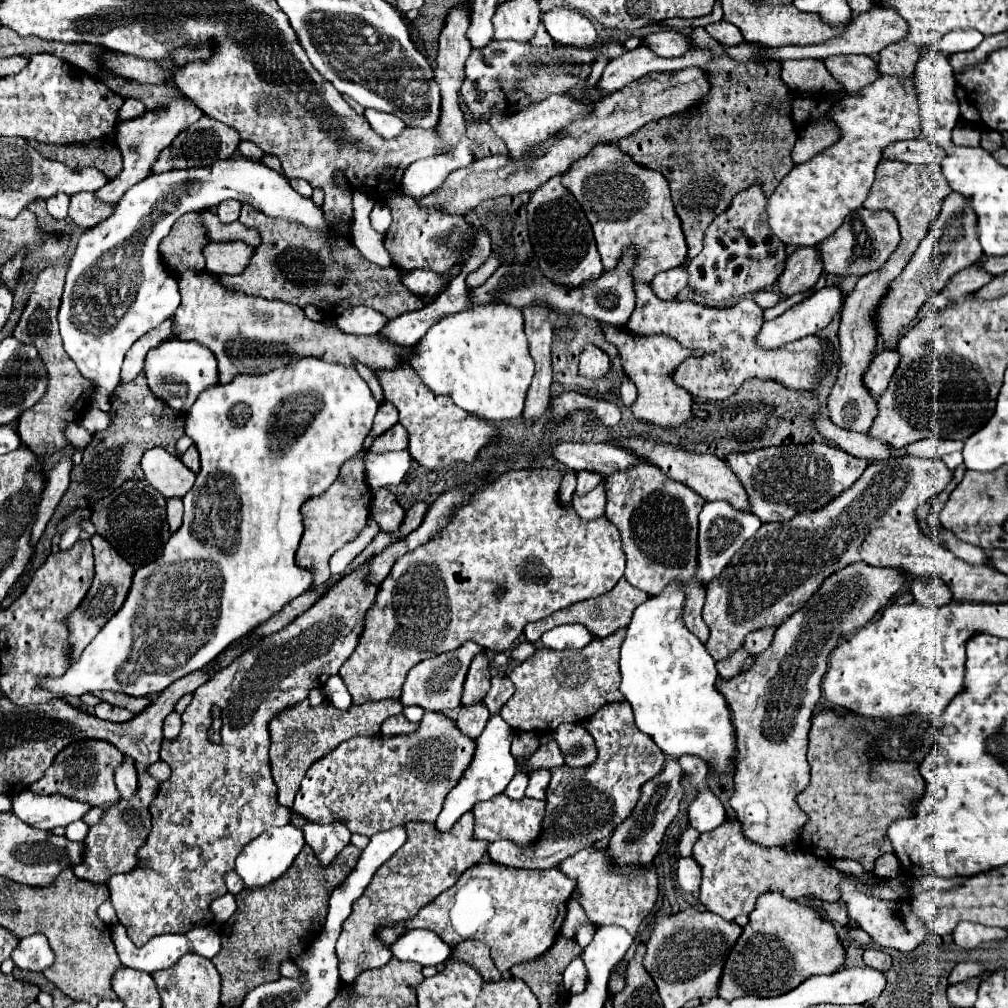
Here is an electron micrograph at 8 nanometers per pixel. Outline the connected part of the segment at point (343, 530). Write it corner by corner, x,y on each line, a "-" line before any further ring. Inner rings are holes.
383,402
375,414
373,420
373,428
369,432
369,436
365,438
365,446
363,450
353,456
351,460
347,460
341,466
341,472
337,476
337,480
333,482
331,488
327,488
323,494
307,500
301,508
303,512
303,522
305,522
305,534
301,538
297,556
295,556
295,564
303,570
309,570
313,574
313,584
311,588
317,588
321,584
325,584
331,576
329,572
329,558
349,540
353,540
365,526
367,516
369,516
369,508
371,508
371,488
365,482
365,464
363,464
363,454
369,450
369,446
373,444
373,440
383,434
385,430
389,430
391,426
395,426
397,422
397,414
395,408
389,402

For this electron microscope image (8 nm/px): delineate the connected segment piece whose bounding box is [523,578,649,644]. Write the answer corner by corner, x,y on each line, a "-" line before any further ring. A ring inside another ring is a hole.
621,578
621,580
619,580
609,592
605,592
603,596
577,602
577,604
573,604
573,606
569,606
569,608
563,608
563,610
559,610
559,612
555,612
555,614
551,614
551,616
543,618
543,620
529,622
529,624
523,628
523,634
525,634
525,638
527,638
531,644
535,644
535,642
541,638
543,632
547,632
547,630
551,630
551,628
555,628
555,626
561,626
561,624
575,624
575,622
577,622
577,624
587,626
597,638
603,638
603,636
613,634
613,632
619,630
619,628
629,626
631,616
633,616
633,610
635,610
639,604
643,604
647,598
649,598
647,594
643,594
639,588
631,586
625,578

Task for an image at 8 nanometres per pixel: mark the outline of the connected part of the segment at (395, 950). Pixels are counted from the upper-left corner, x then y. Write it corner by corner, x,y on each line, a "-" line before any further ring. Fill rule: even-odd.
411,930
411,932
403,934
391,946
391,954
393,954
393,958
399,958
399,960
419,962
421,966
439,966
439,964
443,964
451,956
451,948
435,932
431,932
431,930

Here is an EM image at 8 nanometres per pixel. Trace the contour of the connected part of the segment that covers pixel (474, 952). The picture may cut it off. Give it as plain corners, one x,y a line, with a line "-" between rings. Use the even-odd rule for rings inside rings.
461,942
453,954
459,958
459,960
465,960
467,964
473,964
477,966
477,970
481,972
481,976
489,982
489,980
501,980
501,972
495,968
491,956
489,956
489,950
483,942

